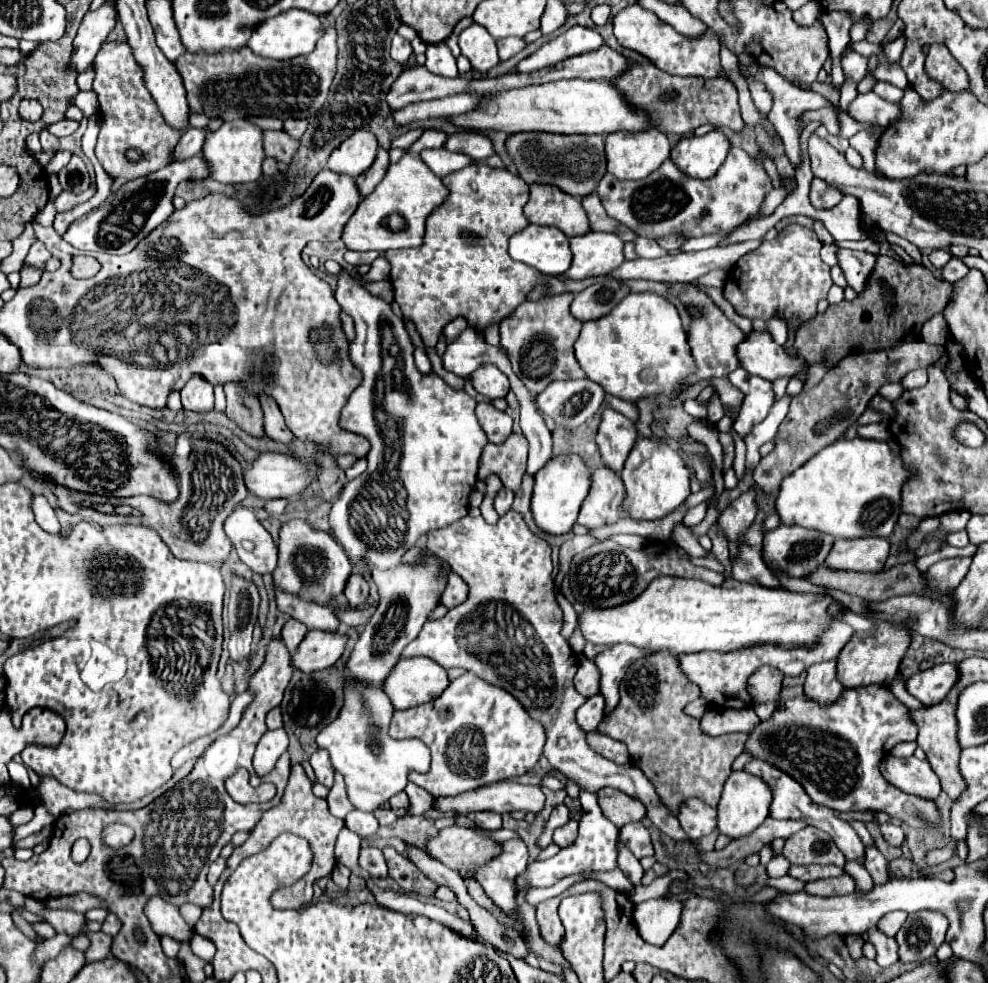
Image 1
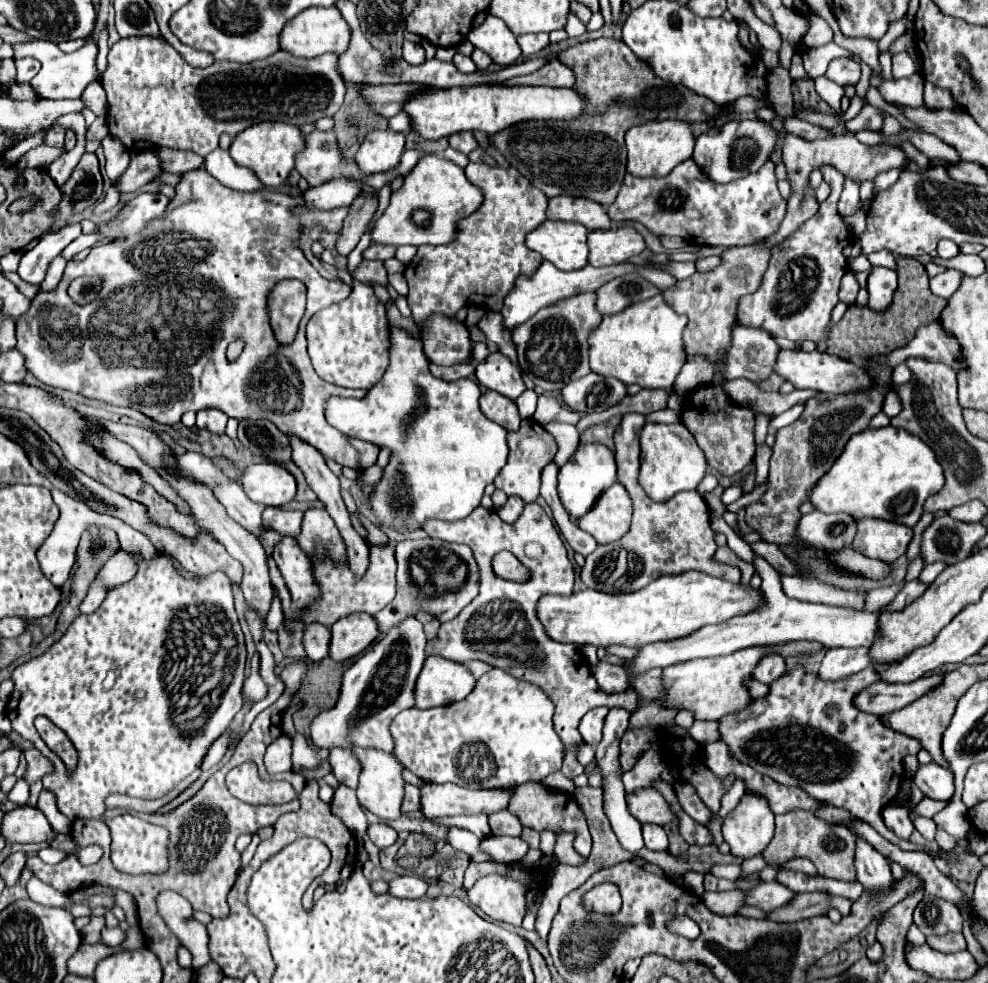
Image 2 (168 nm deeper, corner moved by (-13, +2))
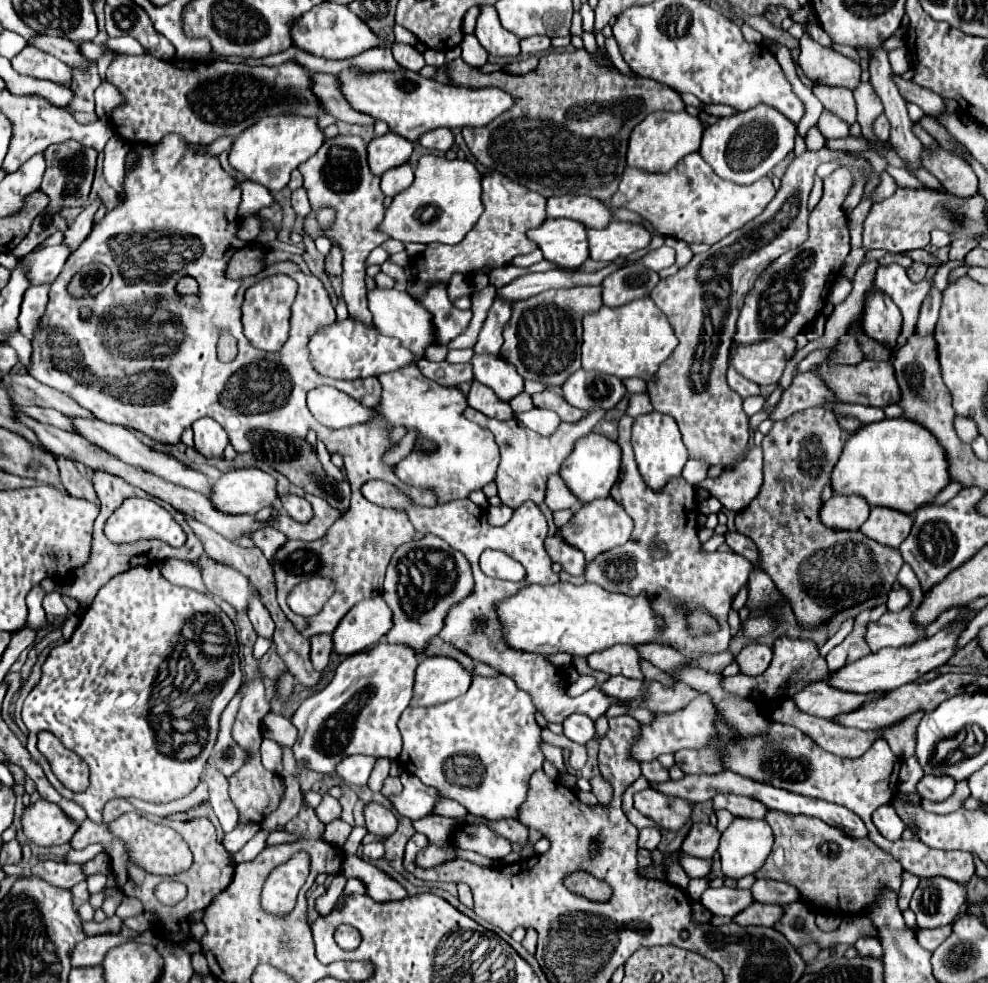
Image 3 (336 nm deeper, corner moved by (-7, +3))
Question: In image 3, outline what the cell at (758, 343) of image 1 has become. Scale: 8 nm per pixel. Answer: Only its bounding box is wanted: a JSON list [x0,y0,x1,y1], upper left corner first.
[830,359,900,407]

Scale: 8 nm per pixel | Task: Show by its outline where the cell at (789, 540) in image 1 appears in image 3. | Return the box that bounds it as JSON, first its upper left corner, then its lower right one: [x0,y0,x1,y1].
[820,495,870,531]

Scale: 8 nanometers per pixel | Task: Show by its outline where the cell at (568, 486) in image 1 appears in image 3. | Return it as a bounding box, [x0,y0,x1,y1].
[560,433,622,503]

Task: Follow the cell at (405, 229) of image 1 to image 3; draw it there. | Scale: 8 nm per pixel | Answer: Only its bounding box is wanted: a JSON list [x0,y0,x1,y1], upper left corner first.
[382,155,482,245]

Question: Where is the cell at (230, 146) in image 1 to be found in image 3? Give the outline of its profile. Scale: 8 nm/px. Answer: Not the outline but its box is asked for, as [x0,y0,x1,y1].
[230,115,324,193]

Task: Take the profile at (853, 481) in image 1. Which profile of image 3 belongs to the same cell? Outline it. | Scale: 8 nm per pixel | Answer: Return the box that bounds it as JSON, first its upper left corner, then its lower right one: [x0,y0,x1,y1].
[832,417,950,513]

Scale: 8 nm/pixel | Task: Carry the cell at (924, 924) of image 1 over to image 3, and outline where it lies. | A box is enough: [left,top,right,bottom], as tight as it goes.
[910,877,968,929]

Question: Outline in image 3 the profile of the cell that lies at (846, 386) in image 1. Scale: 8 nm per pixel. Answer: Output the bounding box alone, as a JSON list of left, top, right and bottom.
[736,407,904,629]

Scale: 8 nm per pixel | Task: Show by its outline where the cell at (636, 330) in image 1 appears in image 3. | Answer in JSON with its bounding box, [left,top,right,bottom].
[582,299,678,381]

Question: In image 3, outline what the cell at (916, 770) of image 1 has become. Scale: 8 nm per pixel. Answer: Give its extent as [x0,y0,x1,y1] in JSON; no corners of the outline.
[918,775,956,801]

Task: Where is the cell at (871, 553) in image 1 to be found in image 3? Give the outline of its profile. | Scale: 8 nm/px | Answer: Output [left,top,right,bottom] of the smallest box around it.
[860,507,912,549]

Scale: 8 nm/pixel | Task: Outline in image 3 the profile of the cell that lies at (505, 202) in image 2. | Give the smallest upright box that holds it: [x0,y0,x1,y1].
[412,171,546,281]

